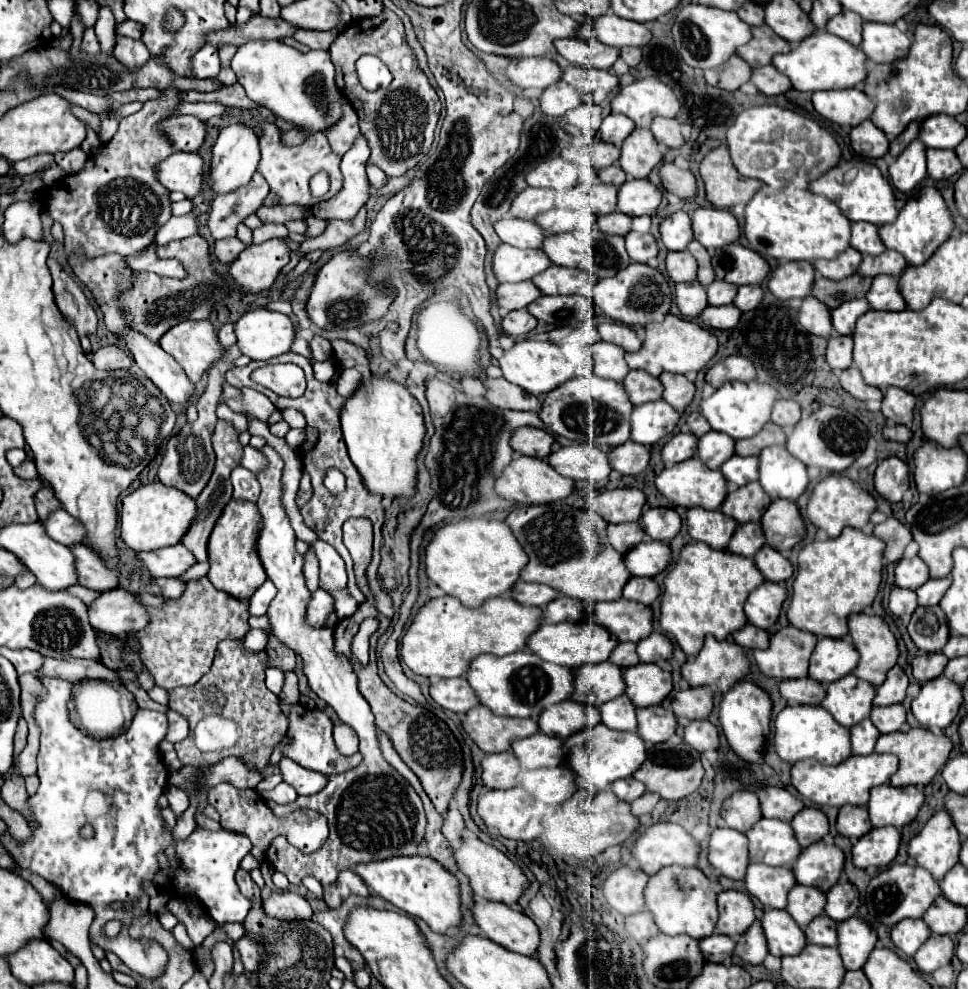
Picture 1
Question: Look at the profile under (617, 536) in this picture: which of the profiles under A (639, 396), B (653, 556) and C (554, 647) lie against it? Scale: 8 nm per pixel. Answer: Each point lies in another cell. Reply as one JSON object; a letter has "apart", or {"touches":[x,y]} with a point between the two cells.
{"A":"apart","B":{"touches":[634,546]},"C":"apart"}

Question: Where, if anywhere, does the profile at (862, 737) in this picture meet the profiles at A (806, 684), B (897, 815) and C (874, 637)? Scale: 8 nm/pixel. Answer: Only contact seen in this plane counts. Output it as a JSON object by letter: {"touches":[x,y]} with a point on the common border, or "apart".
{"A":"apart","B":"apart","C":"apart"}

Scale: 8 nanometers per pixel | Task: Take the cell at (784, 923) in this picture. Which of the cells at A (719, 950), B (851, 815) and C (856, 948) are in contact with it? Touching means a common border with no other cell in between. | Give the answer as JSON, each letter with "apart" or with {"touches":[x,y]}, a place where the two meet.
{"A":"apart","B":"apart","C":"apart"}

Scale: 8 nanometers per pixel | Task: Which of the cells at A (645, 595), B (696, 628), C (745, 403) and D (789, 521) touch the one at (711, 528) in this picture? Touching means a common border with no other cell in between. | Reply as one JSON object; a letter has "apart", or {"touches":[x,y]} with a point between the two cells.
{"A":"apart","B":{"touches":[708,545]},"C":"apart","D":"apart"}

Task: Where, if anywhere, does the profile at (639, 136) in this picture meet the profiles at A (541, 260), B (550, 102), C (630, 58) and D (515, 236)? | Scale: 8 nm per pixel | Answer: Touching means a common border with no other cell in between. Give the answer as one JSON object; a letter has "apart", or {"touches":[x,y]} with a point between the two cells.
{"A":"apart","B":"apart","C":"apart","D":"apart"}

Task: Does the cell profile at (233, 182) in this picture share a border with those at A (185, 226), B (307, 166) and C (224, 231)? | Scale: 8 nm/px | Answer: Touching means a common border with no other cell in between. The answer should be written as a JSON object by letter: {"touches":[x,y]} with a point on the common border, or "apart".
{"A":"apart","B":{"touches":[259,151]},"C":{"touches":[237,188]}}

